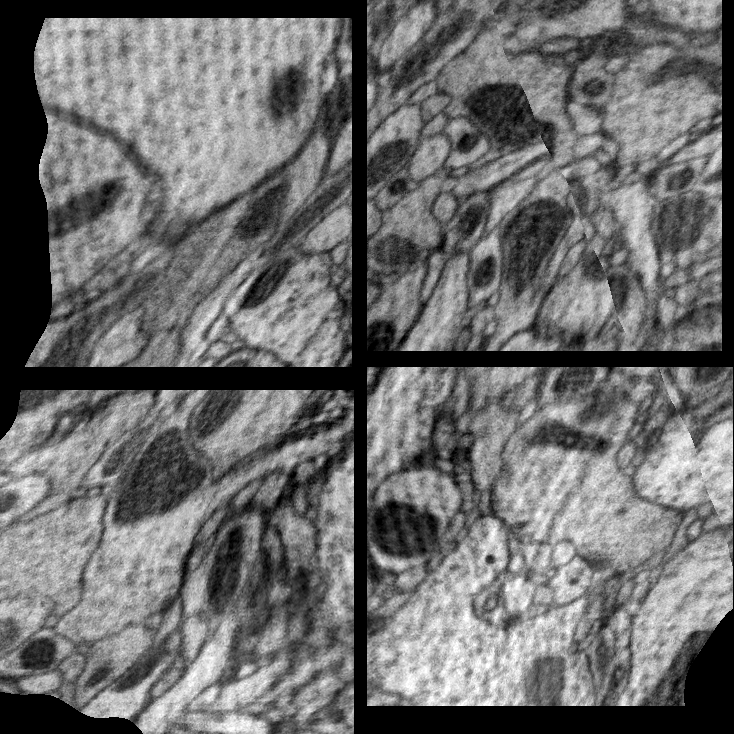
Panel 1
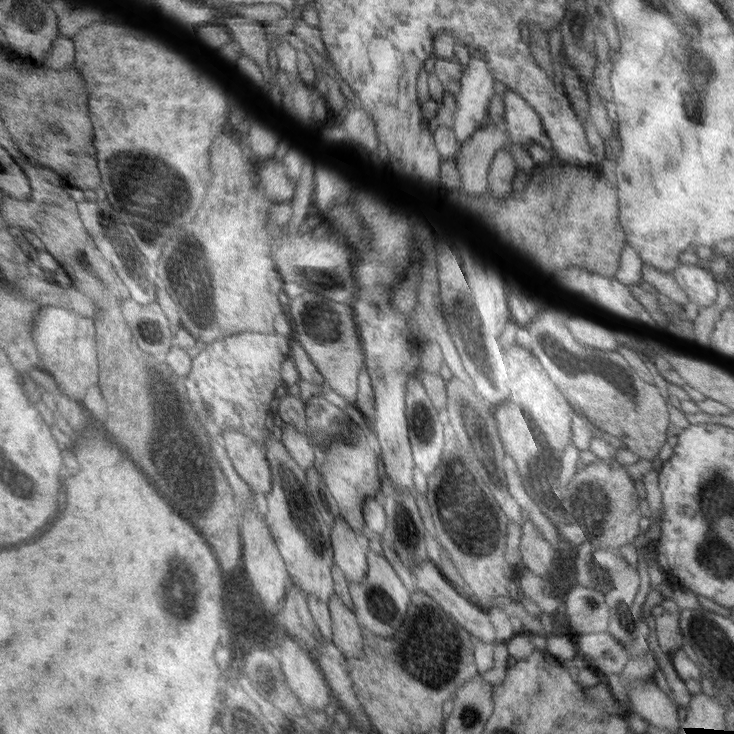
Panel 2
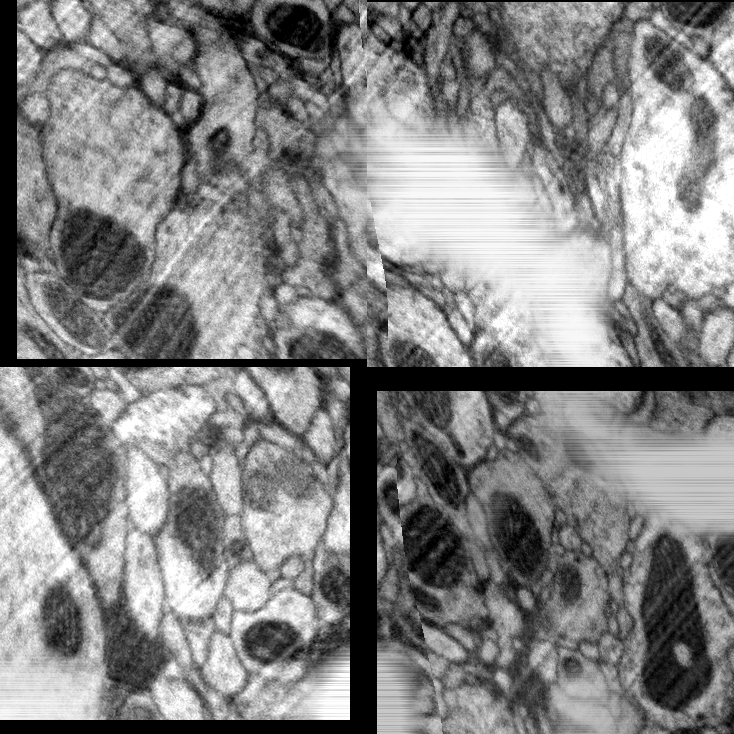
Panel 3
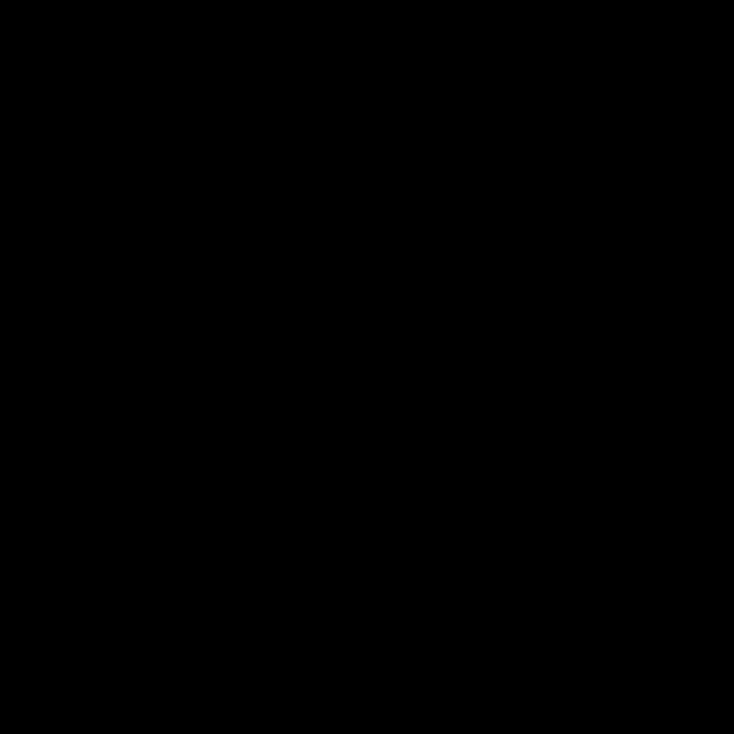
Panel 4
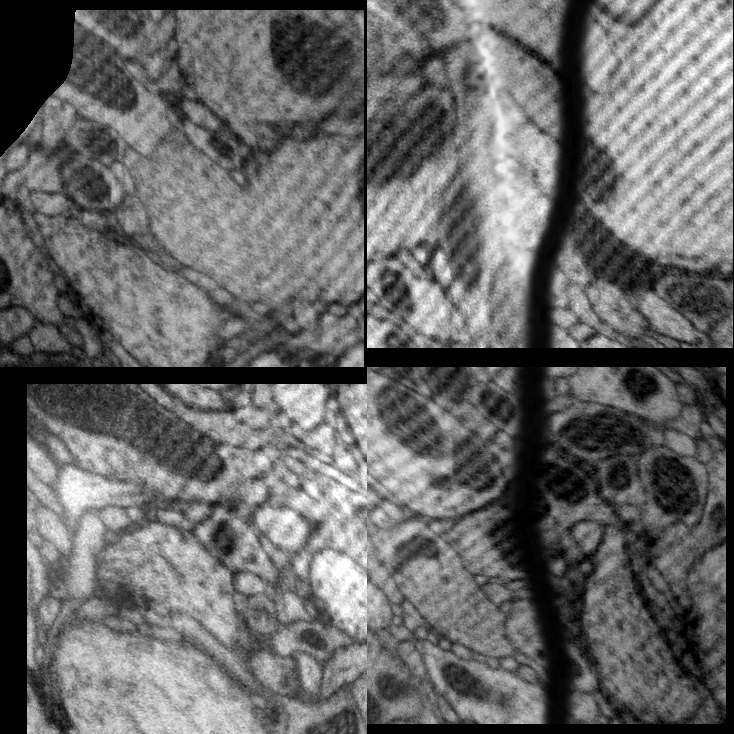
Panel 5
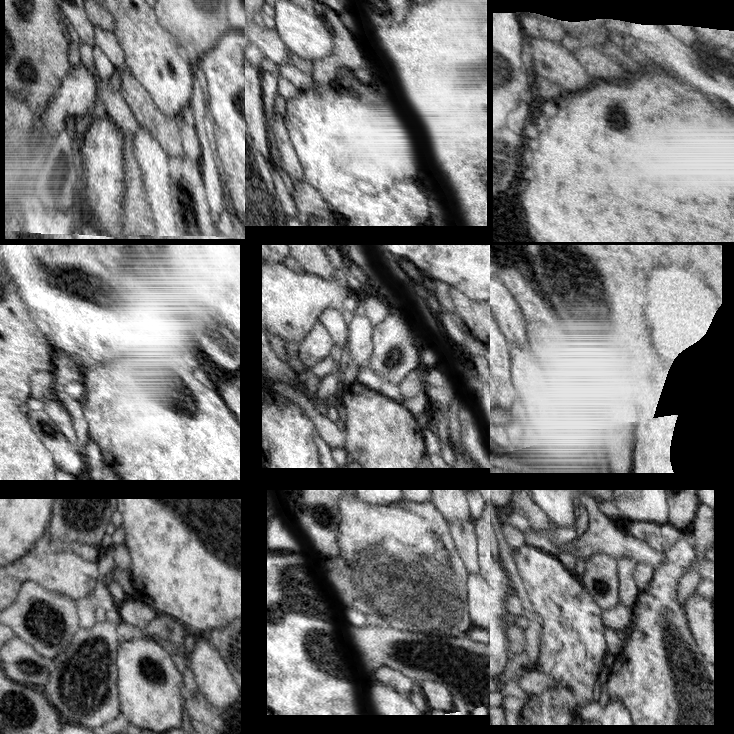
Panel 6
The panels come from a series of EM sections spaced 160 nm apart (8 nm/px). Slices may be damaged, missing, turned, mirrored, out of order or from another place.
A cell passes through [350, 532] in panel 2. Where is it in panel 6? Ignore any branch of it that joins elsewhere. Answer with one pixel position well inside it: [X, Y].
[445, 494]

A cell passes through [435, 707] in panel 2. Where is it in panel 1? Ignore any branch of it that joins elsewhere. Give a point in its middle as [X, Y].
[504, 79]

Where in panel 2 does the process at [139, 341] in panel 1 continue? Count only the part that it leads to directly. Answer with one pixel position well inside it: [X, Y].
[71, 345]

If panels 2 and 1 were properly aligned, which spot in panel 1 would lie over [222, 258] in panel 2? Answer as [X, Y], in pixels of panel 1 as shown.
[246, 429]

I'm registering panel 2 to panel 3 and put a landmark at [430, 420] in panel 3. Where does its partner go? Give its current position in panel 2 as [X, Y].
[458, 351]

